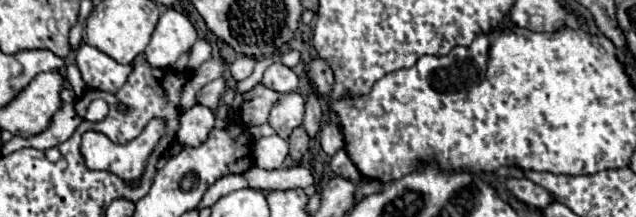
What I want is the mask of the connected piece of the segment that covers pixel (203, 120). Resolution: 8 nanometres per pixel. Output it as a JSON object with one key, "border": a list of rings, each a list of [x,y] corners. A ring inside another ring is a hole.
{"border":[[[193,106],[193,108],[181,112],[177,138],[183,144],[199,146],[201,142],[205,142],[205,138],[209,134],[209,130],[213,128],[213,124],[215,124],[215,118],[213,118],[209,108]]]}

